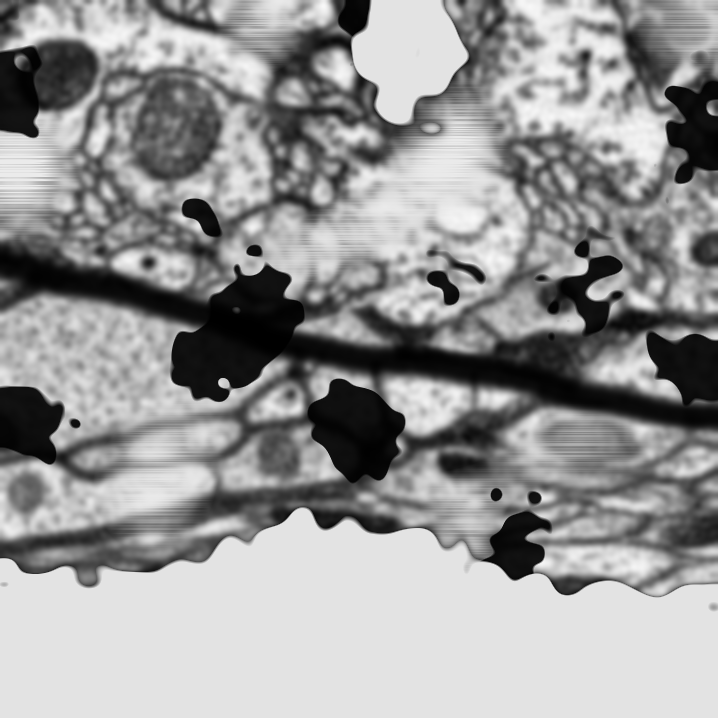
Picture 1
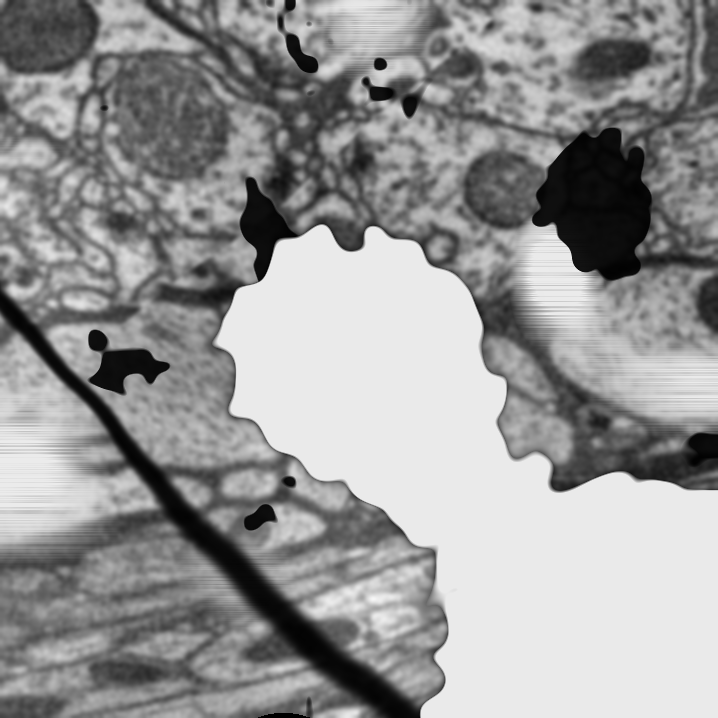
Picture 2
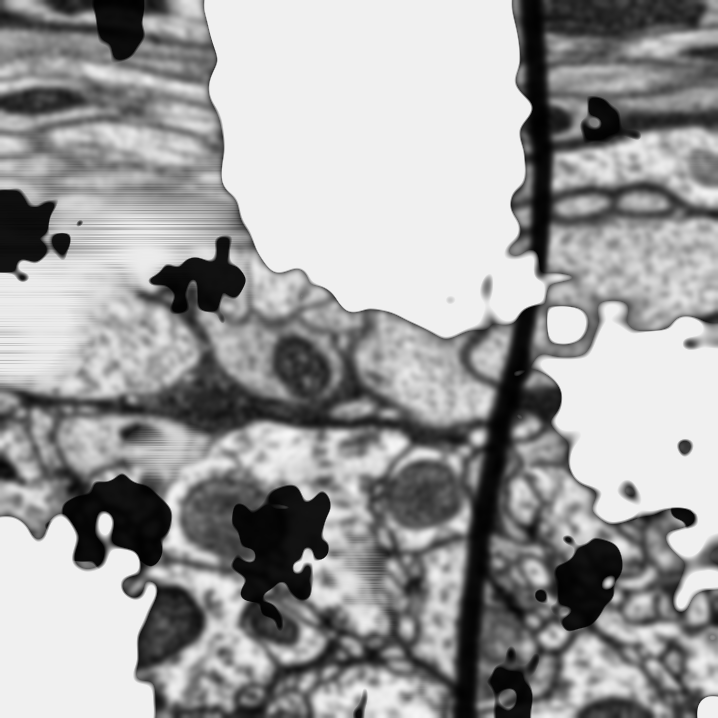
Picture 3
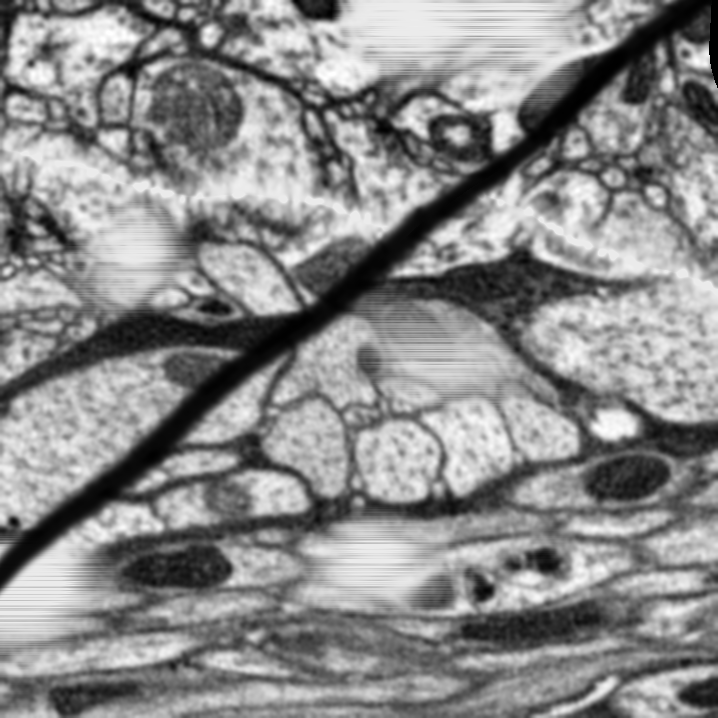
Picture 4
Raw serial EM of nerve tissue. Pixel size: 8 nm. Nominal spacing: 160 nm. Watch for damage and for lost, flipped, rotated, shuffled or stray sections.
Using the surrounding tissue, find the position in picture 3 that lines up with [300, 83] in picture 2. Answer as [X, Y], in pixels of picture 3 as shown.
[392, 683]

